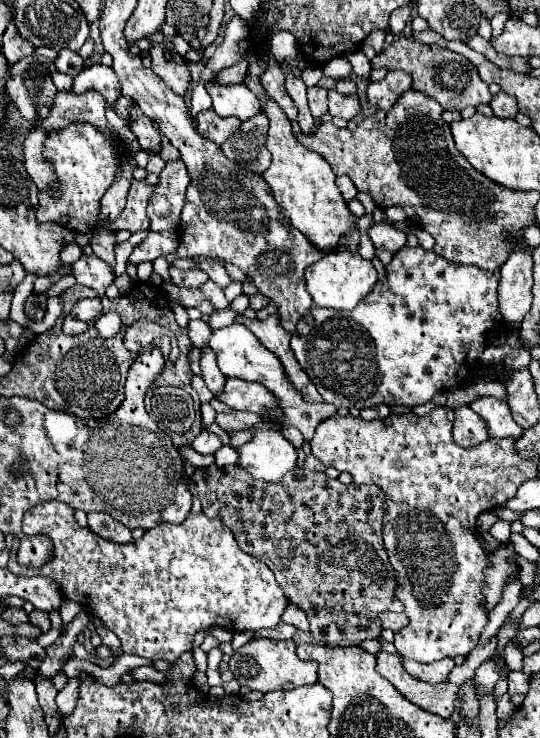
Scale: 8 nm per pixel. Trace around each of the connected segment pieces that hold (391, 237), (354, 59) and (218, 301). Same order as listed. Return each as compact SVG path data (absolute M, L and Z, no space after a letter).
M379 223L379 225L373 225L369 229L369 237L373 241L373 245L377 249L387 249L387 251L397 251L401 249L405 243L407 243L407 235L399 229L395 229L391 223Z
M361 49L346 53L346 57L349 59L354 73L362 78L370 79L370 73L372 70L370 60L361 51Z
M207 281L203 287L201 287L201 291L205 293L205 297L215 305L215 309L217 311L221 311L221 309L227 309L229 305L231 305L231 301L225 297L225 293L223 293L223 287L221 285L217 285L215 281Z

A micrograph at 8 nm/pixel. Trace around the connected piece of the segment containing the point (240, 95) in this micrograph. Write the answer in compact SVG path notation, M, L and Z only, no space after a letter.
M205 83L209 95L213 97L213 109L221 117L237 117L241 121L247 121L249 117L255 117L261 113L259 99L245 87L245 85L217 85L217 83Z

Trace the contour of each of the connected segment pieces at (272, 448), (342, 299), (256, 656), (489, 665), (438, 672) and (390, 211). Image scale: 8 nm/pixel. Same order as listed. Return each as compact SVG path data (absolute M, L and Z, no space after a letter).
M257 429L237 453L239 465L263 481L279 481L297 463L295 447L277 429Z
M343 251L343 253L329 253L321 261L305 269L305 281L307 291L313 297L315 305L331 309L353 309L361 301L361 297L365 297L373 289L377 281L377 271L369 259L363 259L357 253Z
M251 639L231 655L229 669L239 681L239 685L261 693L269 693L277 689L295 689L303 685L313 685L317 681L317 663L301 661L295 653L293 639L285 639L285 641Z
M499 659L499 661L487 660L475 671L472 680L477 695L493 695L494 686L499 679L499 665L505 665L507 667L505 659Z
M445 657L445 659L441 659L441 661L435 661L435 663L429 663L429 665L403 659L403 667L405 667L415 679L421 679L421 681L427 681L427 683L441 683L441 681L447 679L447 675L449 675L449 671L455 667L455 663L453 663L453 659L449 659L449 657Z
M397 205L387 207L383 213L385 213L385 219L387 219L387 221L391 221L391 223L403 223L403 221L407 219L405 211L403 211L401 207L397 207Z

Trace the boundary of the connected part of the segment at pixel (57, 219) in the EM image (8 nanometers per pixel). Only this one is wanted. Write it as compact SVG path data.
M73 123L65 129L53 131L45 141L45 155L55 167L57 177L61 179L59 195L51 195L49 191L39 195L39 211L37 219L41 223L59 223L75 233L85 233L101 225L99 219L99 201L105 189L113 183L121 157L115 145L107 135L101 135L97 127L87 123Z

